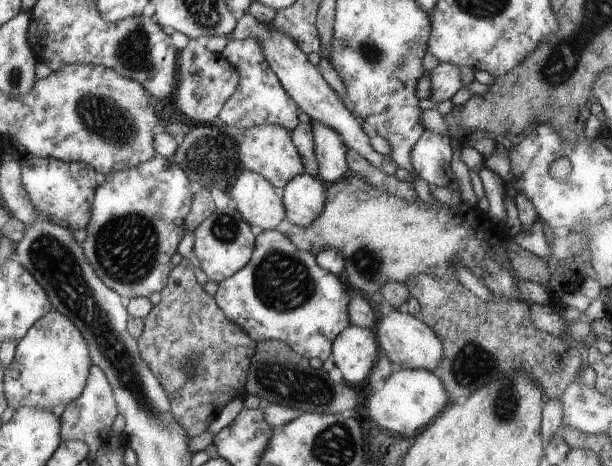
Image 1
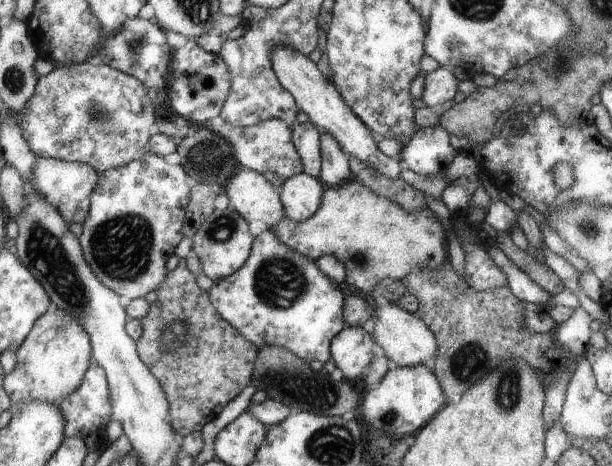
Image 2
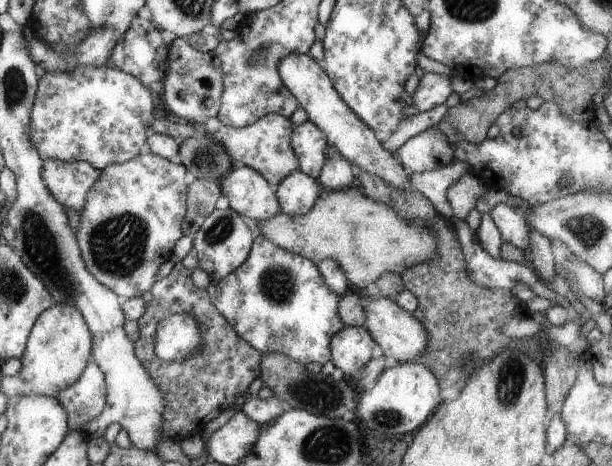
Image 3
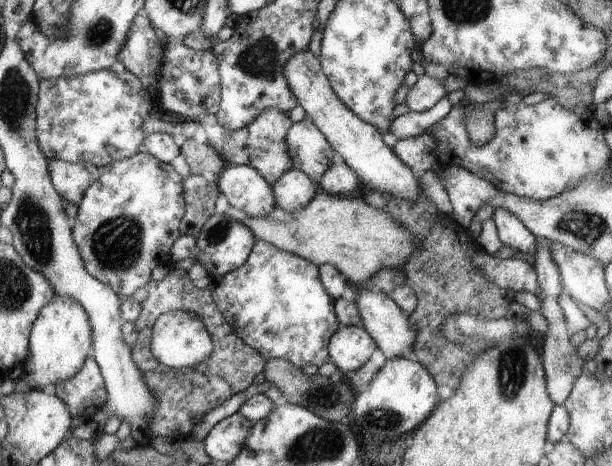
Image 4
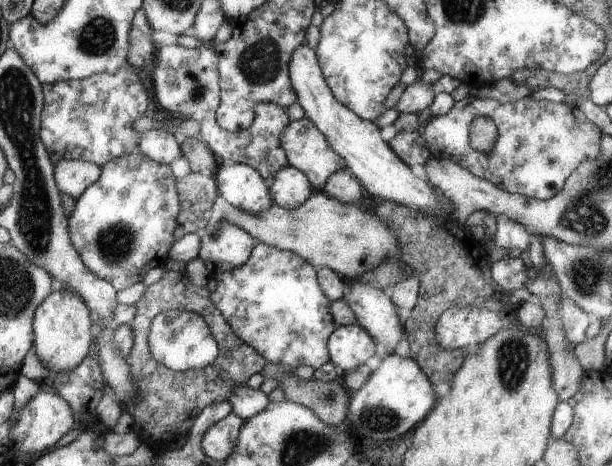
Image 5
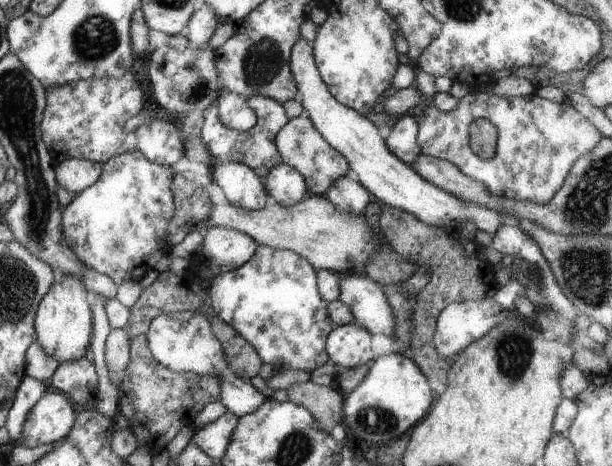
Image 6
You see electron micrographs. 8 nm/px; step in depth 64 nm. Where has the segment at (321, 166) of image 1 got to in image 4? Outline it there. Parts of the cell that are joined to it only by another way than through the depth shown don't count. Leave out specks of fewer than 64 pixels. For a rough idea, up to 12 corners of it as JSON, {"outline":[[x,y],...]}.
{"outline":[[345,162],[332,164],[318,186],[332,196],[355,196],[363,187]]}

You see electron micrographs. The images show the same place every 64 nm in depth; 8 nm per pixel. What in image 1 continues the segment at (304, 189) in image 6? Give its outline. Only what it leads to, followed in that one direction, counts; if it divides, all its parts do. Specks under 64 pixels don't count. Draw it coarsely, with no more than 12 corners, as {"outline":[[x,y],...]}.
{"outline":[[306,172],[283,188],[287,222],[300,228],[322,214],[326,184]]}

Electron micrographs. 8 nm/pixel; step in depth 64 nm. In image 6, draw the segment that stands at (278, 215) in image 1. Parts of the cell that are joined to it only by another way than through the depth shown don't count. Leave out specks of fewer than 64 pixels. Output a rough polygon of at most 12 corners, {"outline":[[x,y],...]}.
{"outline":[[217,162],[208,173],[229,204],[266,208],[262,178],[249,165]]}

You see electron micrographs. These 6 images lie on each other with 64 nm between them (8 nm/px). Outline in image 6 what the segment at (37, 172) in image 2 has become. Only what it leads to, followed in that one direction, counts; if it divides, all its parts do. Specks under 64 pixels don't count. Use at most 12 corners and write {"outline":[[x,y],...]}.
{"outline":[[69,158],[56,167],[57,184],[78,194],[104,165]]}

